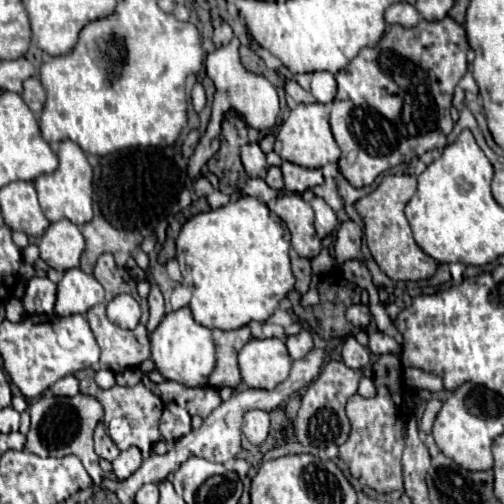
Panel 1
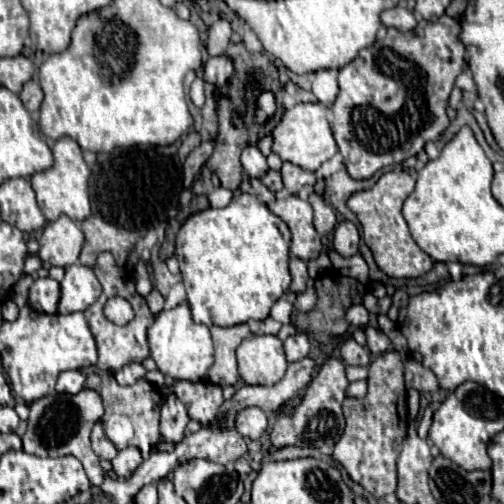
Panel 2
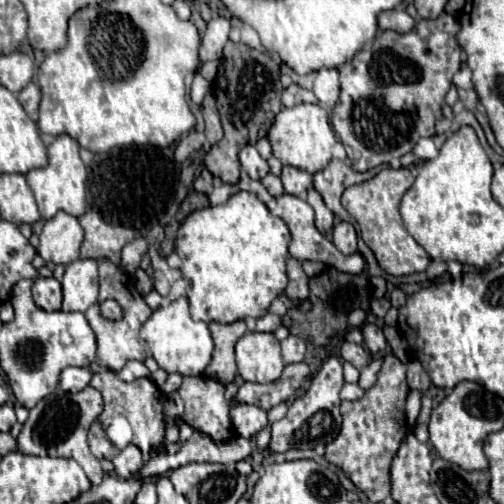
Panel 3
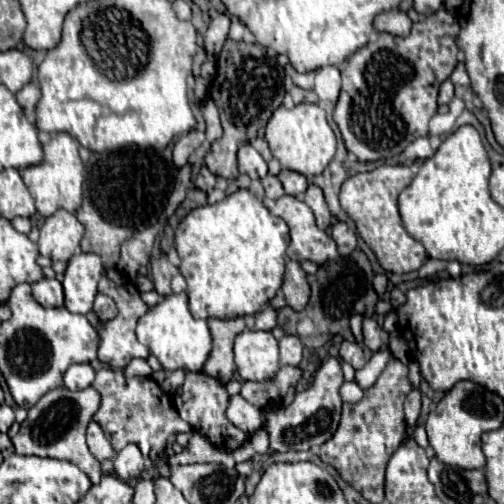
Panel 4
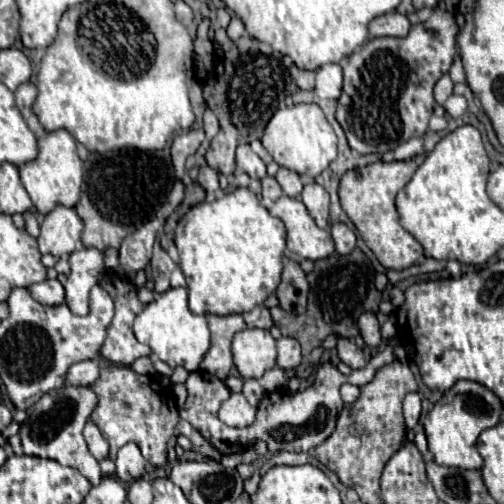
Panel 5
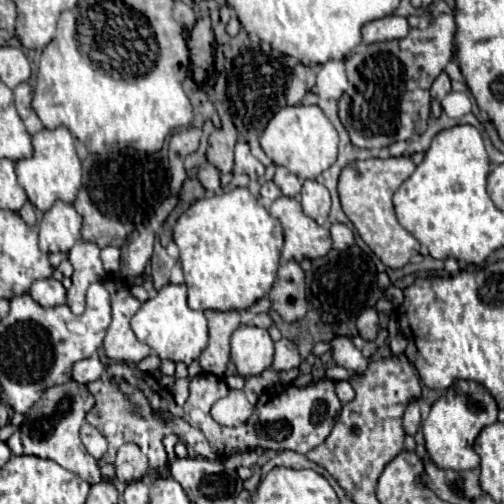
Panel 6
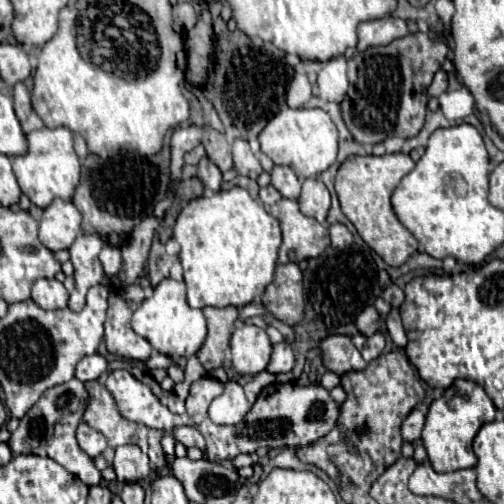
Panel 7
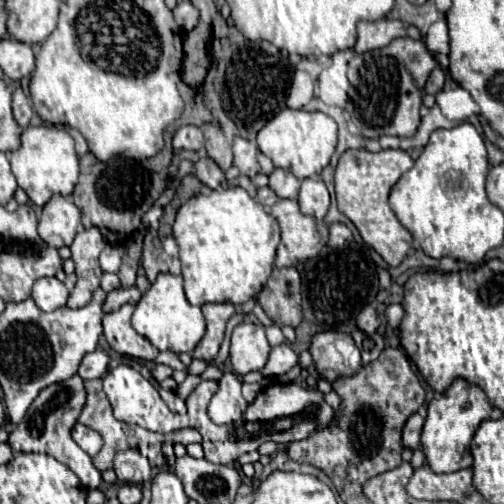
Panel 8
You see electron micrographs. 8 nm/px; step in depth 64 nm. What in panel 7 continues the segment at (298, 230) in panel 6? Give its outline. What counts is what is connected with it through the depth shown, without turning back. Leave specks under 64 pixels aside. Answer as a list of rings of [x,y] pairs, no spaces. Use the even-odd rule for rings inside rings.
[[[278,200],[270,208],[270,214],[278,218],[282,228],[280,262],[300,262],[316,258],[330,246],[329,224],[326,220],[322,224],[302,214],[296,200]]]

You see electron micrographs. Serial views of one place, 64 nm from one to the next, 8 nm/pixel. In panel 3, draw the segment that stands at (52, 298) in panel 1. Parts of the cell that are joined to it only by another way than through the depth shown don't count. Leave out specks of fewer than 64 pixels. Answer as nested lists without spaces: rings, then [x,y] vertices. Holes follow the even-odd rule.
[[[38,278],[32,286],[34,302],[44,310],[60,310],[62,306],[62,286],[56,278]]]

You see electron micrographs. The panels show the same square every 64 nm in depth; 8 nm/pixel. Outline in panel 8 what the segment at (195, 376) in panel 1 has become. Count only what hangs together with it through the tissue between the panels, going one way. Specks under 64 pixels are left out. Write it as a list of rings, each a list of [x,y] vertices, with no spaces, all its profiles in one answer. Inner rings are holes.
[[[170,272],[158,274],[158,278],[152,282],[150,290],[142,294],[142,298],[136,304],[136,310],[132,314],[132,326],[138,334],[148,338],[158,350],[172,350],[174,354],[192,352],[194,346],[202,340],[202,336],[206,332],[200,306],[192,306],[186,300],[184,288],[182,288],[182,276],[176,276]]]

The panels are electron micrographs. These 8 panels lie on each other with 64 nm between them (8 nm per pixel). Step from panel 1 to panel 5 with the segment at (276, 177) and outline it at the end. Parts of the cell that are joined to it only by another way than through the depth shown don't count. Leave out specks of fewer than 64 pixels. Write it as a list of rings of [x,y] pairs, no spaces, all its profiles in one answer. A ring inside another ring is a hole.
[[[266,176],[266,178],[262,180],[262,196],[264,196],[264,198],[270,198],[270,200],[278,200],[278,198],[282,196],[280,184],[278,184],[274,178]]]

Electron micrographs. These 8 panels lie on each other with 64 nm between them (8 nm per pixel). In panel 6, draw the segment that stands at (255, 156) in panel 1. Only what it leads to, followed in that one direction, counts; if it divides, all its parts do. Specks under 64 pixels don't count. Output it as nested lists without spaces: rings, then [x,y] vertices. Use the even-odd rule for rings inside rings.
[[[240,140],[234,148],[234,164],[236,164],[238,172],[248,174],[250,178],[260,180],[264,176],[264,166],[252,156],[252,152],[244,140]]]

